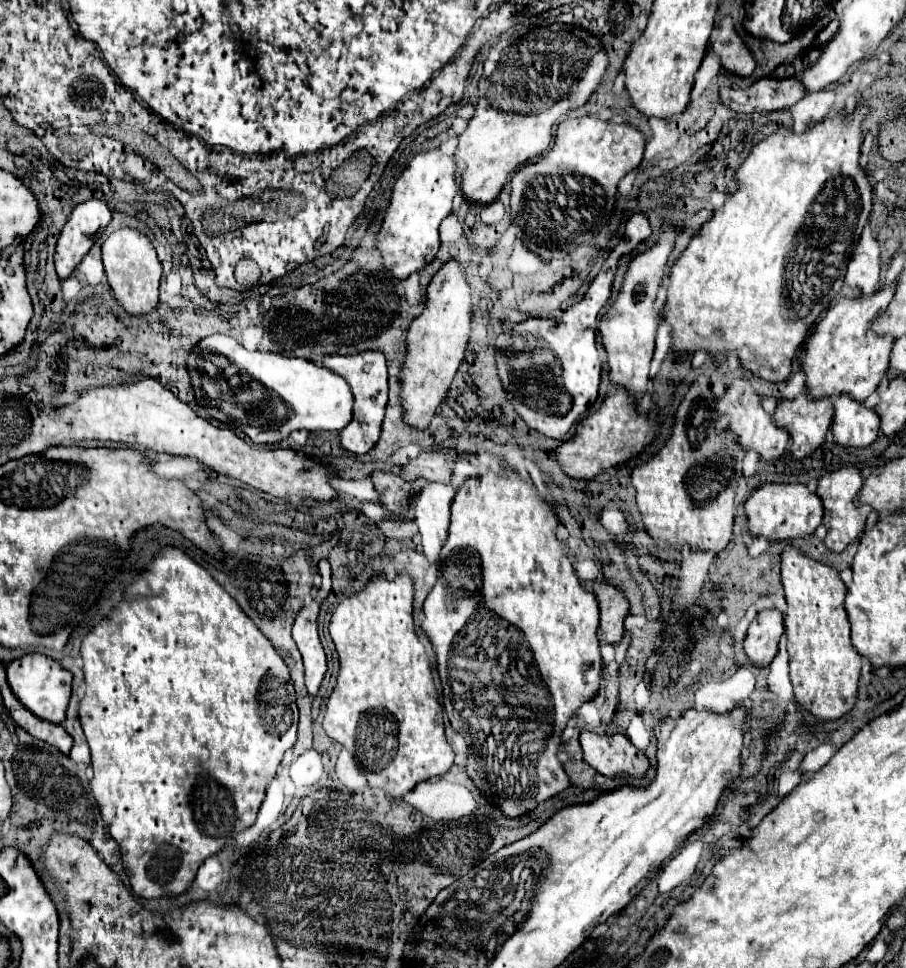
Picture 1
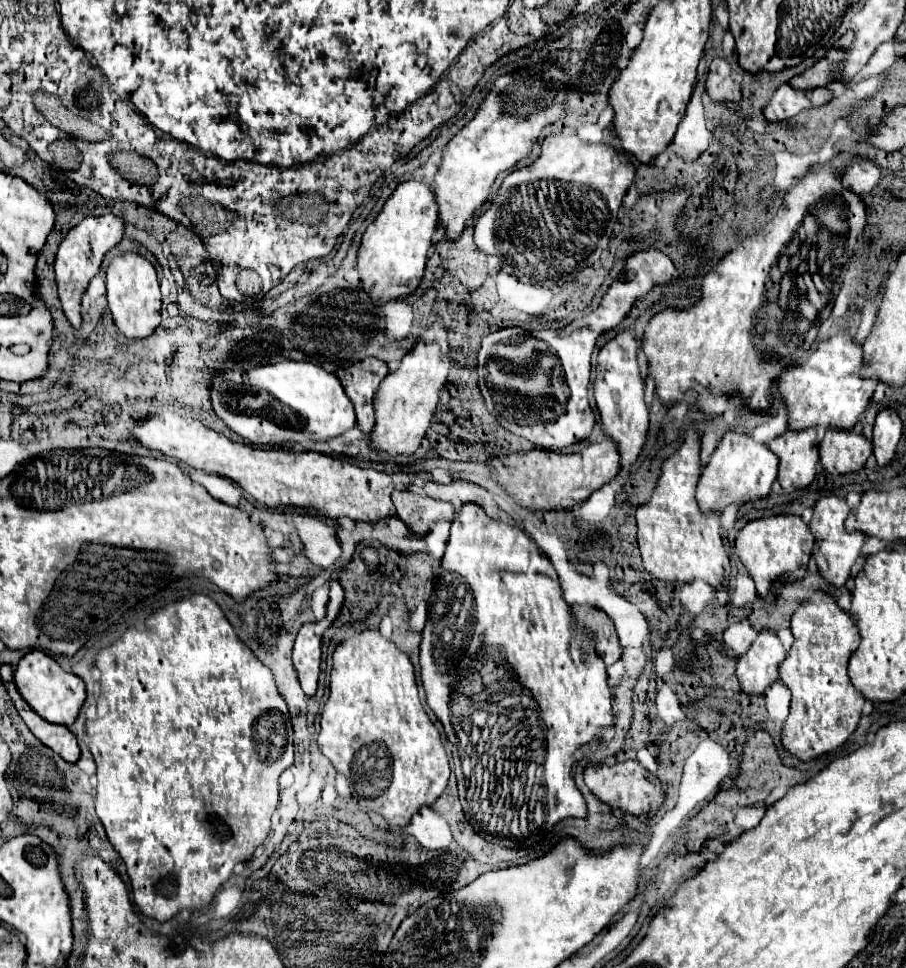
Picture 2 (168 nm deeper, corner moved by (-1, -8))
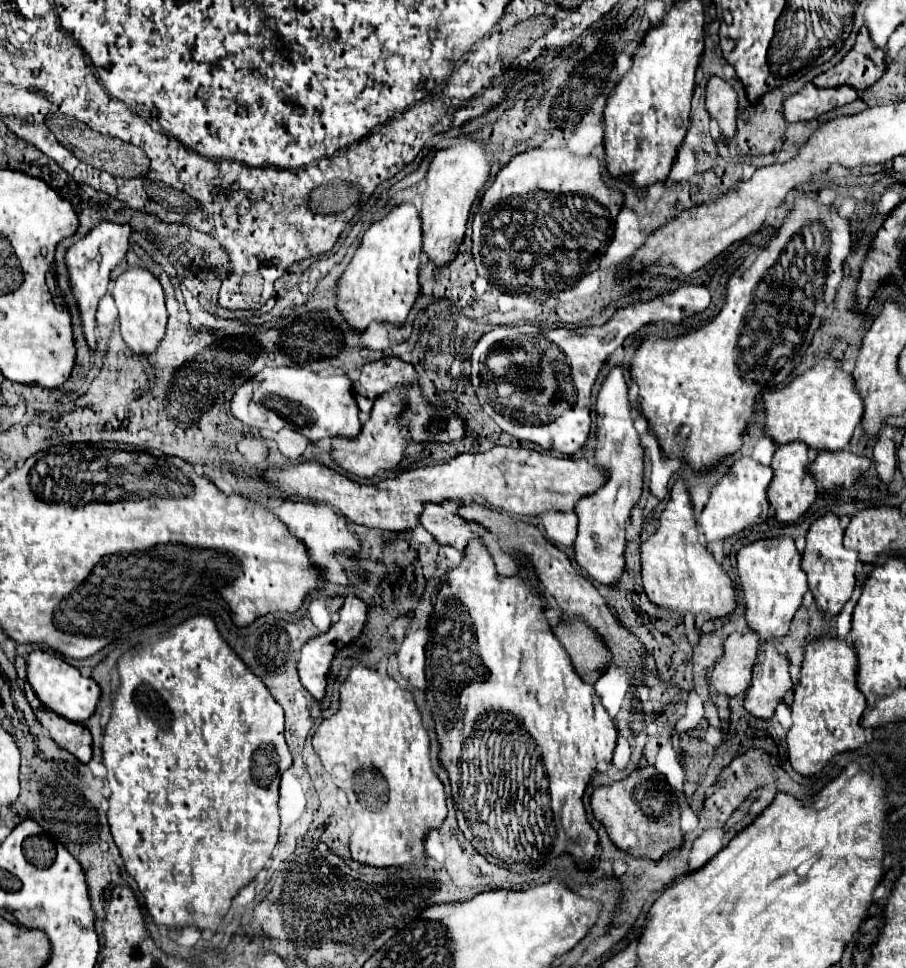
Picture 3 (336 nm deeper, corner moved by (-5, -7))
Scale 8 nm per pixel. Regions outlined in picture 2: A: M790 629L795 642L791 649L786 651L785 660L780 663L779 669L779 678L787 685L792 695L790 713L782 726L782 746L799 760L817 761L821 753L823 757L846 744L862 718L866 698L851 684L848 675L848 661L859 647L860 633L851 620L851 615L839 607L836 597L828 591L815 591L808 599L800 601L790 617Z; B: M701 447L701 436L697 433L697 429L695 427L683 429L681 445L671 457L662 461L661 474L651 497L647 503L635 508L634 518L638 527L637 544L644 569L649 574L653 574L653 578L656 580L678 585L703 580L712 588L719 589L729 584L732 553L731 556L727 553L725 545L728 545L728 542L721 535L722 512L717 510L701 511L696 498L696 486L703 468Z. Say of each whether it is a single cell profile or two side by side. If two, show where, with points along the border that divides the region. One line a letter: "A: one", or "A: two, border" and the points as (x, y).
A: one
B: one

